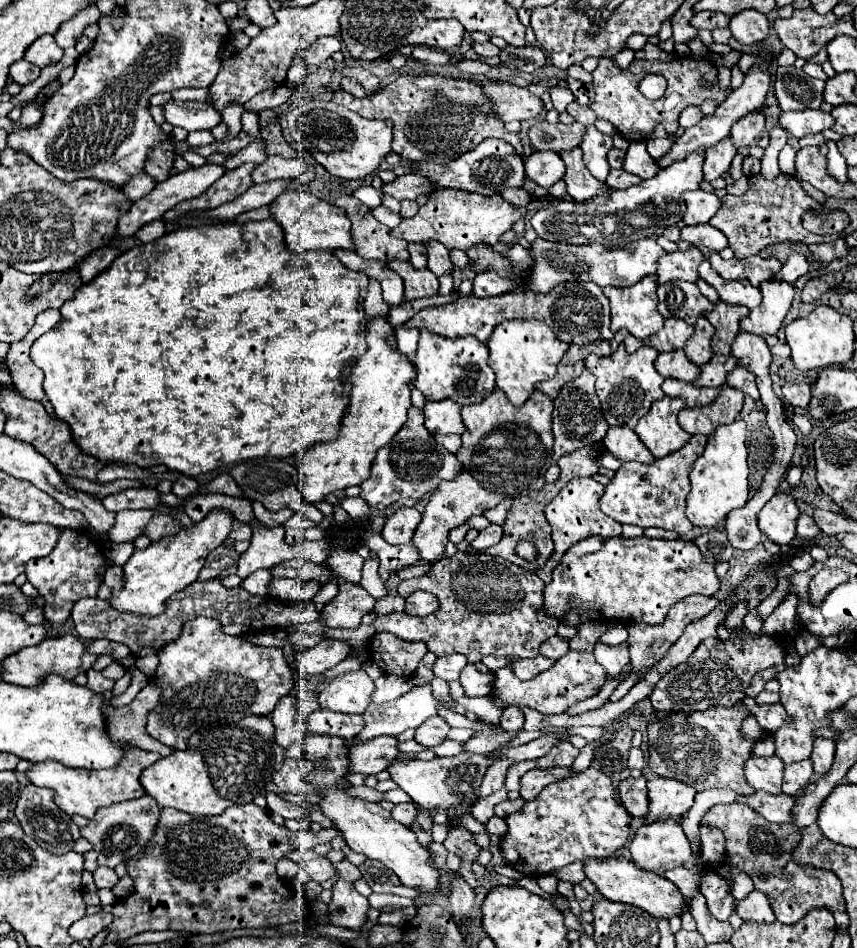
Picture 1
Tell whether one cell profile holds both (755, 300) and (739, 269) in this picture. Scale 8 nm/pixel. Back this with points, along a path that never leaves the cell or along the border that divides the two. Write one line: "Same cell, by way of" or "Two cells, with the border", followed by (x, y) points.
Two cells, with the border (708, 256), (713, 270), (721, 278), (728, 281), (744, 280), (751, 283), (754, 287), (760, 287)

